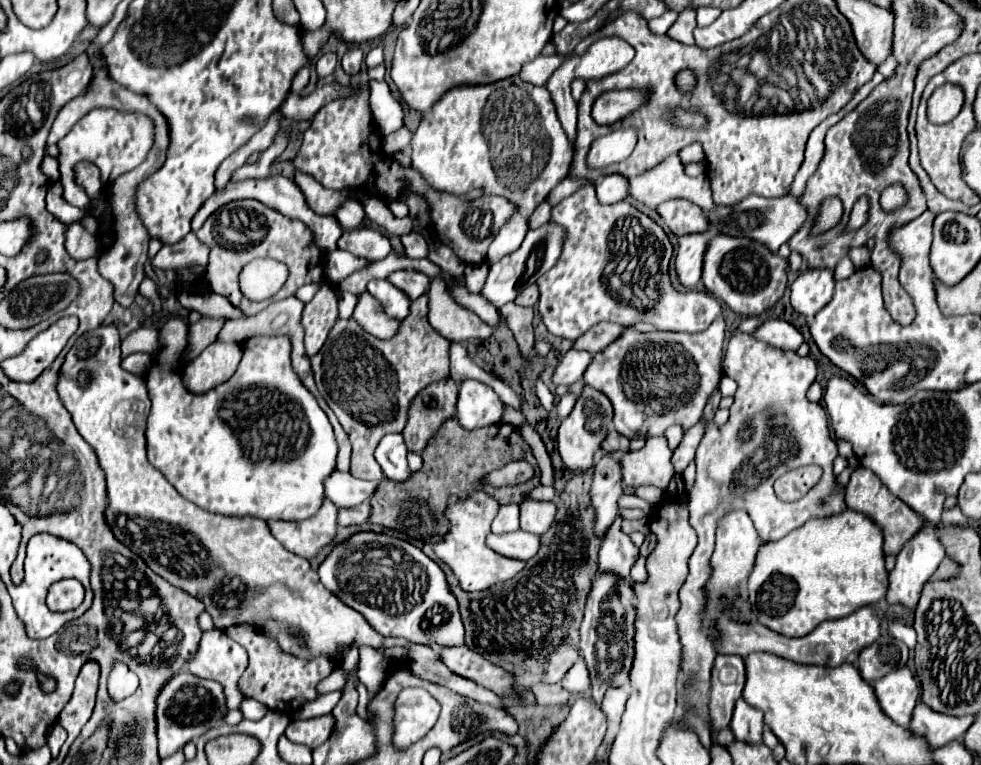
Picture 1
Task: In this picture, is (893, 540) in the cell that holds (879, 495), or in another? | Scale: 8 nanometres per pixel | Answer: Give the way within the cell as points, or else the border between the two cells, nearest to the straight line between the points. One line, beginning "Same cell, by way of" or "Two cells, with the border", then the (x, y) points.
Same cell, by way of (882, 519)

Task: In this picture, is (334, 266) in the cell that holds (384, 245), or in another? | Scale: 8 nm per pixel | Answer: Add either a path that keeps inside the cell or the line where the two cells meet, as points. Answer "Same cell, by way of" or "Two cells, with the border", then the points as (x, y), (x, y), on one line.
Two cells, with the border (337, 249), (342, 249), (346, 252), (350, 252), (350, 254), (356, 255), (357, 257), (365, 258), (368, 262)

